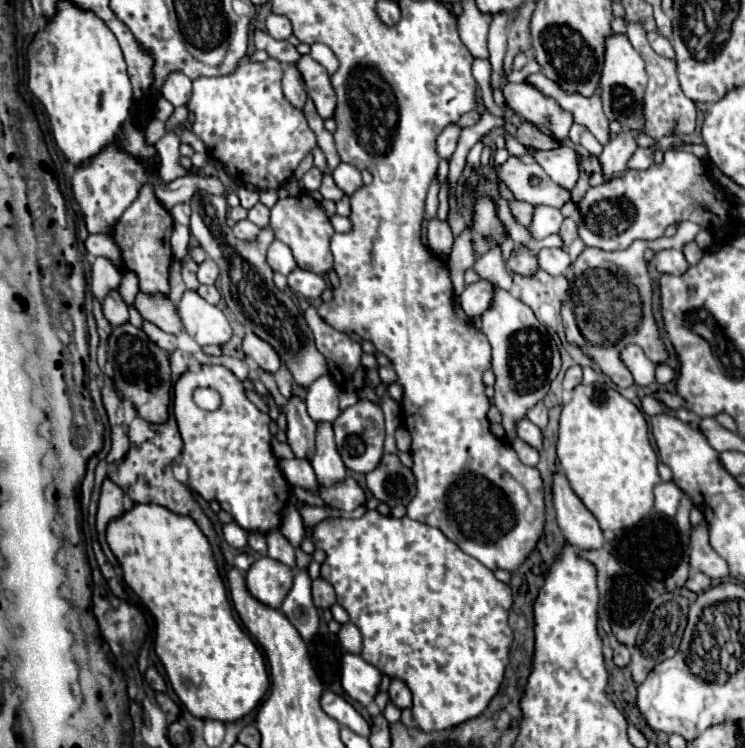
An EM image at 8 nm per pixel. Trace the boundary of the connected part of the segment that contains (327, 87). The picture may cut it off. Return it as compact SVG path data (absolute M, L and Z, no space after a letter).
M302 55L302 59L296 63L296 67L304 77L306 91L312 97L312 101L318 109L318 115L322 119L330 119L336 109L336 93L332 89L328 71L320 63L316 63L310 55Z

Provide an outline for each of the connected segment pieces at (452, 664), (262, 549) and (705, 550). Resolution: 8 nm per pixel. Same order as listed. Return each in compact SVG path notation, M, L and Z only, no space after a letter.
M366 511L360 519L330 517L312 529L312 541L328 555L320 575L334 585L338 603L362 633L362 659L382 673L406 681L414 697L412 713L422 731L460 725L488 707L504 679L512 645L508 627L512 591L506 583L498 581L478 559L466 555L440 529L408 517L384 517L378 511Z
M250 533L248 535L248 545L250 545L250 549L254 551L254 553L258 553L258 555L266 555L266 535L264 533Z
M704 521L690 527L690 567L712 579L728 577L728 563L710 547L708 525Z

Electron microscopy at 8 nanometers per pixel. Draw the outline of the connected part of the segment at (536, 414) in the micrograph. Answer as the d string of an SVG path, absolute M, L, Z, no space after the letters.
M540 401L536 407L532 407L528 413L526 413L526 417L532 421L532 423L536 423L540 429L546 429L546 425L548 425L548 409L546 409L546 405Z

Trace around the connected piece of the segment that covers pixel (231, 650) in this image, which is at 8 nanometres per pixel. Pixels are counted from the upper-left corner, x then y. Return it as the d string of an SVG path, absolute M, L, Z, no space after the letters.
M136 503L130 511L108 523L108 545L116 555L126 585L144 601L156 619L156 655L186 709L200 719L232 723L248 715L262 701L270 679L262 653L234 619L226 585L214 561L212 547L196 521L154 503Z

